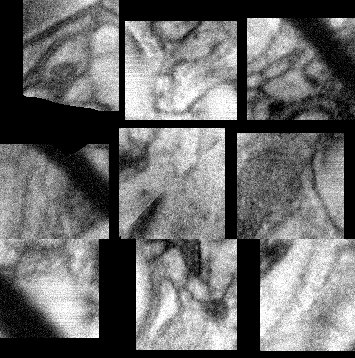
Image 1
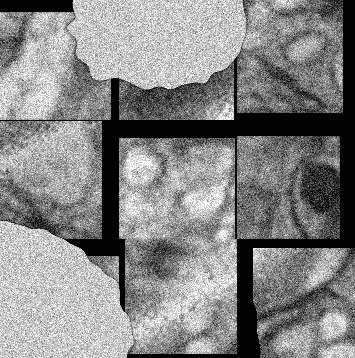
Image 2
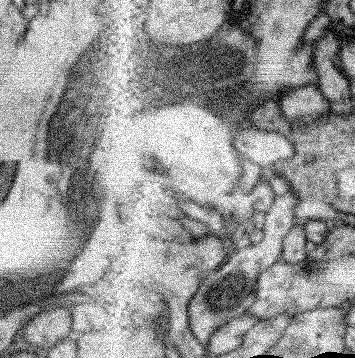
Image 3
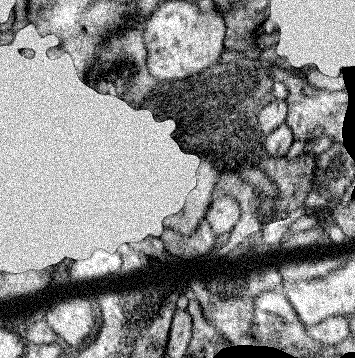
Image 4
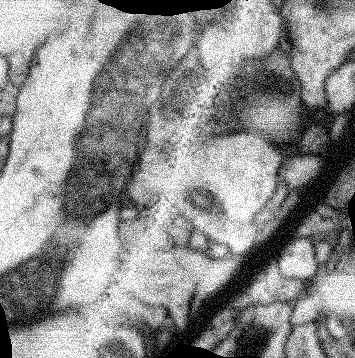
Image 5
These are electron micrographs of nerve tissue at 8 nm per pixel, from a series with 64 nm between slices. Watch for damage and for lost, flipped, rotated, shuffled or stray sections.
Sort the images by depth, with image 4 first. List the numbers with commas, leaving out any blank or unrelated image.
4, 1, 2, 3, 5

